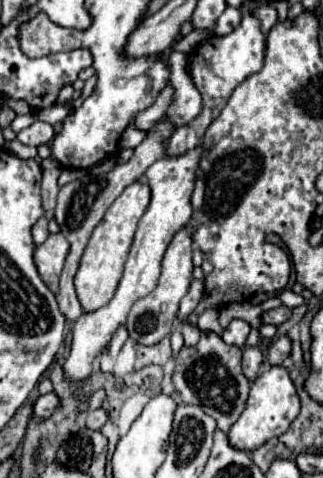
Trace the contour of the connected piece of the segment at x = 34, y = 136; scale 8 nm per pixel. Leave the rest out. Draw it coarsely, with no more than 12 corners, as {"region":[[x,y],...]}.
{"region":[[35,121],[17,139],[29,147],[47,145],[55,137],[53,127]]}

